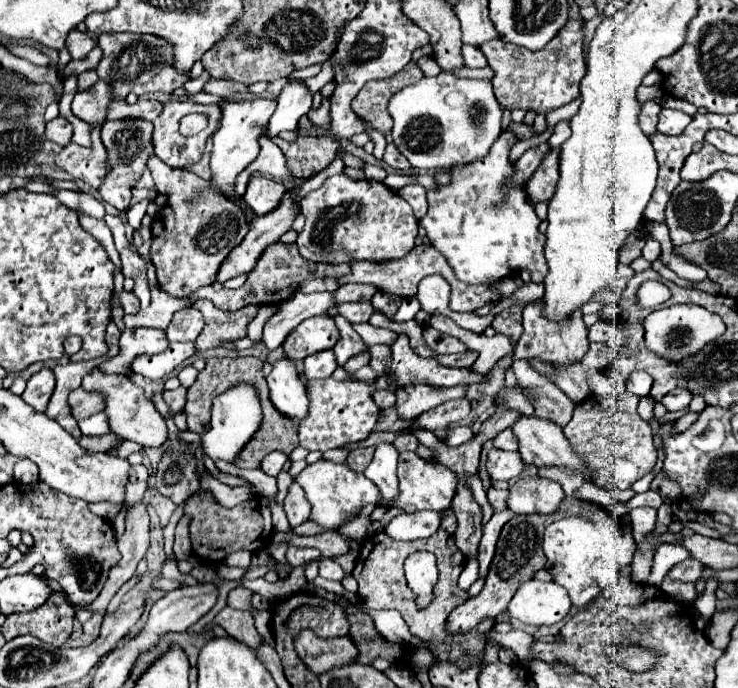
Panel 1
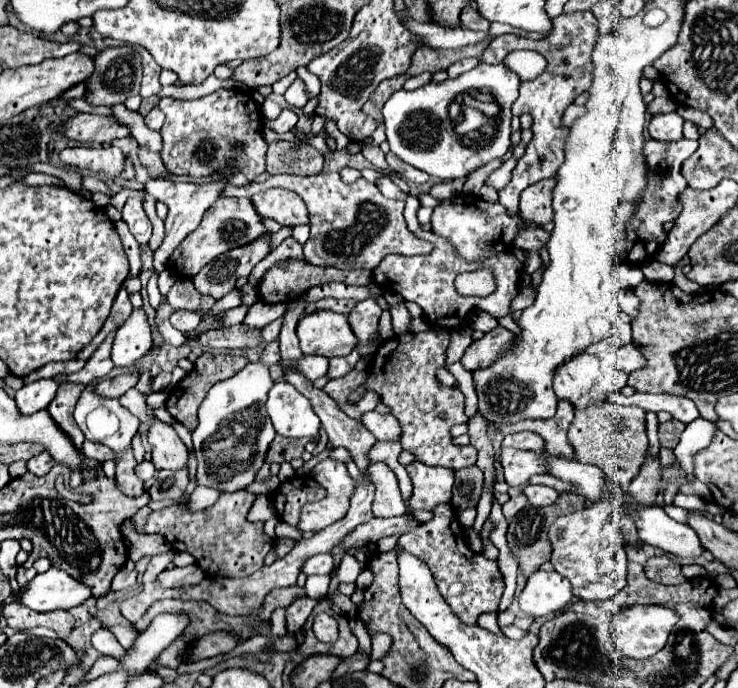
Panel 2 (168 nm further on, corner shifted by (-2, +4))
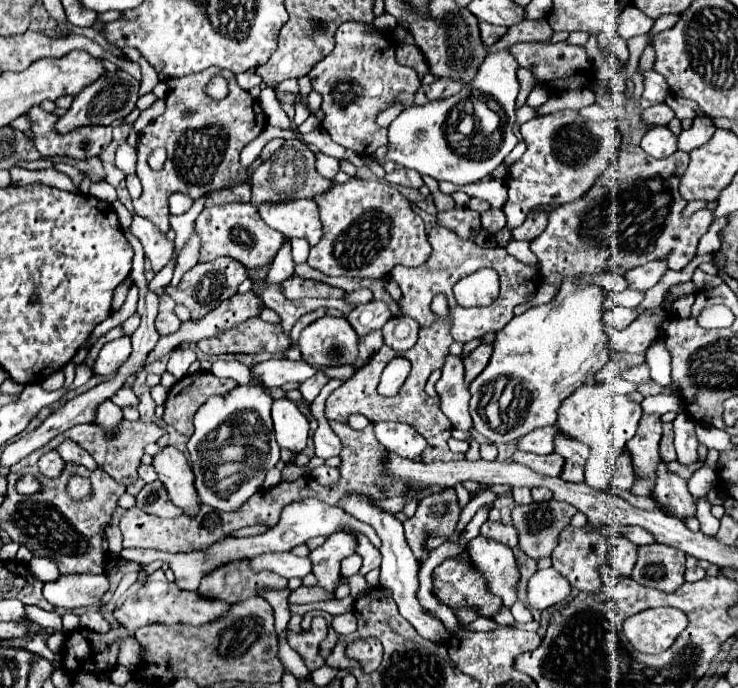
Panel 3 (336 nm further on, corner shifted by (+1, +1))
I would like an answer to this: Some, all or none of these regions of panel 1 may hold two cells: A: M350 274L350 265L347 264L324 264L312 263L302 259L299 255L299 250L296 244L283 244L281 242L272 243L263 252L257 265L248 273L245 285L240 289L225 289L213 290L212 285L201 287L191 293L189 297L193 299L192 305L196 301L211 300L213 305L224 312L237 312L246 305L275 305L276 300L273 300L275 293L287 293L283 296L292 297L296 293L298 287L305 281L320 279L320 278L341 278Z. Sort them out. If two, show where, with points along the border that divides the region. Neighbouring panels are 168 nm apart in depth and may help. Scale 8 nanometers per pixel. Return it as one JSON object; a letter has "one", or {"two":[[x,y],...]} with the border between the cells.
{"A":"one"}

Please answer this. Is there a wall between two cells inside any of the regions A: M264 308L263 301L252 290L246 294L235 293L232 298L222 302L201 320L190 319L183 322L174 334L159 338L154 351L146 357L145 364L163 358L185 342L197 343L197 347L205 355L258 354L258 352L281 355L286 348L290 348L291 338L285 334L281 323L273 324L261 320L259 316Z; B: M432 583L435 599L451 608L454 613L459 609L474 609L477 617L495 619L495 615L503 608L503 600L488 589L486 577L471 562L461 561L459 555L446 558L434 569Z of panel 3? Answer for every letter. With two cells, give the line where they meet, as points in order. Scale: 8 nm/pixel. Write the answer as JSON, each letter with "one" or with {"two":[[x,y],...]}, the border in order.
{"A":{"two":[[258,317],[249,317],[240,325],[223,329],[211,337],[201,339],[197,343]]},"B":"one"}

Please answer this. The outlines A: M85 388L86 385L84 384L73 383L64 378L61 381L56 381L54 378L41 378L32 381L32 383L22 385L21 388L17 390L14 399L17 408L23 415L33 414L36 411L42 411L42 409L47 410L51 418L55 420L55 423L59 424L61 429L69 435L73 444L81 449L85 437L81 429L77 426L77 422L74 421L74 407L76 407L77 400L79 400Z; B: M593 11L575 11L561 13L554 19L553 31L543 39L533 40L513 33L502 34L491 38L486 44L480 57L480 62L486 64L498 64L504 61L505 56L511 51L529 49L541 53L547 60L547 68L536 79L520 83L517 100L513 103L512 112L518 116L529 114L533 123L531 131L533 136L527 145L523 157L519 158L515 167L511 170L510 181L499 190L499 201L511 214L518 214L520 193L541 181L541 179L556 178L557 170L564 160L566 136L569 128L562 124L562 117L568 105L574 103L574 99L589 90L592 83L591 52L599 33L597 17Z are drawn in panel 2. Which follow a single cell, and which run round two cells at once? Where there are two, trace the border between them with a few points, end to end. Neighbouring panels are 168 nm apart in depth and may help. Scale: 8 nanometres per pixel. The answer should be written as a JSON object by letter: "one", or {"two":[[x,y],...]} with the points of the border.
{"A":{"two":[[58,381],[57,389],[46,406],[47,409]]},"B":"one"}

